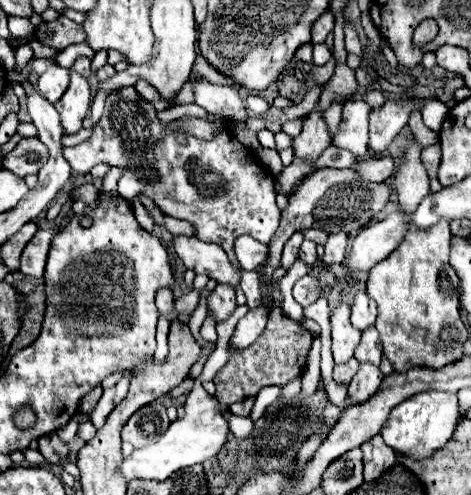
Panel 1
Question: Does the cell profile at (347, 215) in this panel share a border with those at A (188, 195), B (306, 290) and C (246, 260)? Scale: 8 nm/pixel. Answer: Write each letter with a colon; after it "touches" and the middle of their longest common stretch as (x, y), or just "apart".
A: touches (277, 227)
B: apart
C: touches (267, 258)

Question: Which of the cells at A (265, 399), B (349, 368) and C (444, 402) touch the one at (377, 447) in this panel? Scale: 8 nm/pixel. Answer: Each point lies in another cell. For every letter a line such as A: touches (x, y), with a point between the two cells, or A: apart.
A: apart
B: apart
C: touches (387, 444)

